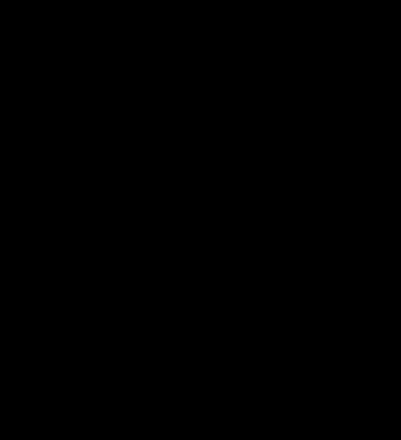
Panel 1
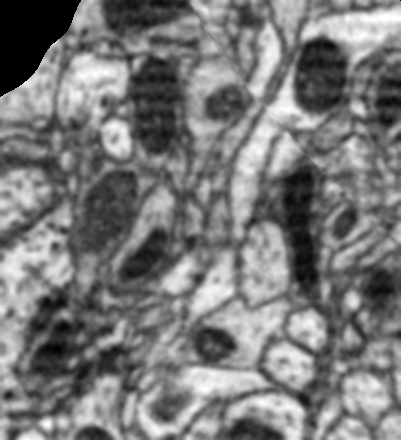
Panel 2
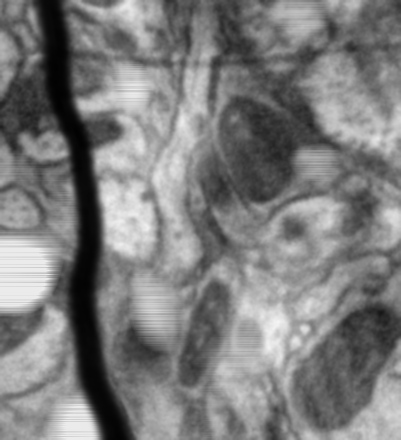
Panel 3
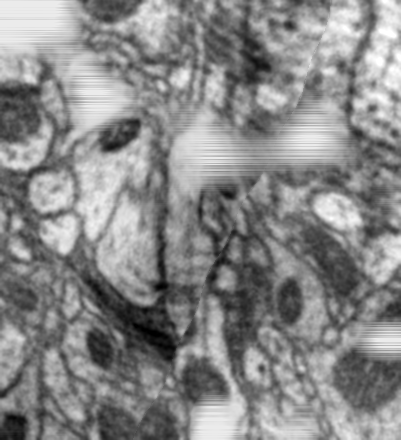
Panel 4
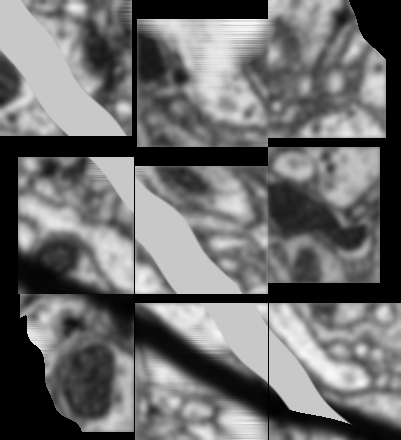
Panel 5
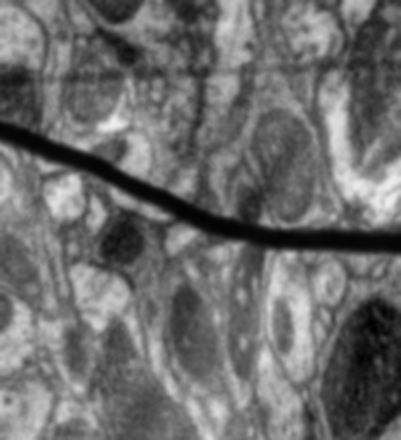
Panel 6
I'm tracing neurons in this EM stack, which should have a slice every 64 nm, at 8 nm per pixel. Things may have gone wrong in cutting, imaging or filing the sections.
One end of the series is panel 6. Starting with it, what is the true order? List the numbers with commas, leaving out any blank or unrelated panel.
6, 3, 4, 2, 5

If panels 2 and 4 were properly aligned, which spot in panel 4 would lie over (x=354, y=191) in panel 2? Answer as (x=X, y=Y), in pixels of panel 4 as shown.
(x=84, y=352)

